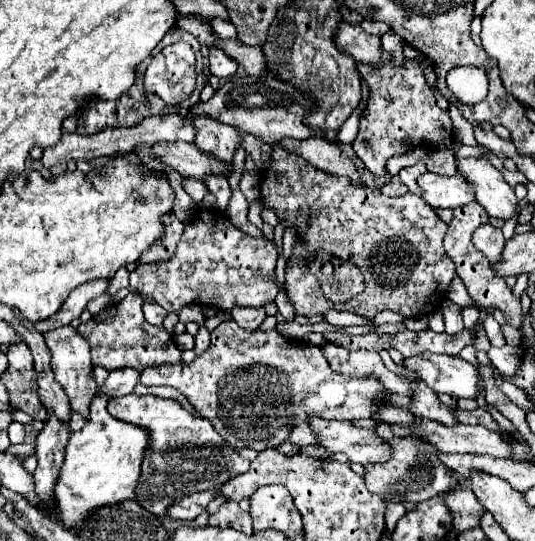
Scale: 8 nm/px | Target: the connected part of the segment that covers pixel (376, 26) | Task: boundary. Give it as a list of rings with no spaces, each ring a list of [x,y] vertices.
[[[361,21],[361,27],[369,33],[369,35],[385,35],[389,31],[389,27],[385,23],[379,23],[379,21]]]

